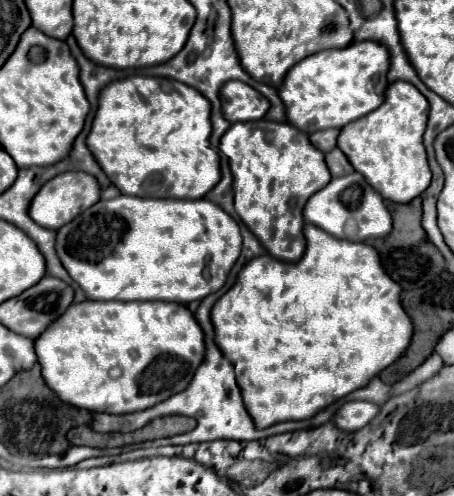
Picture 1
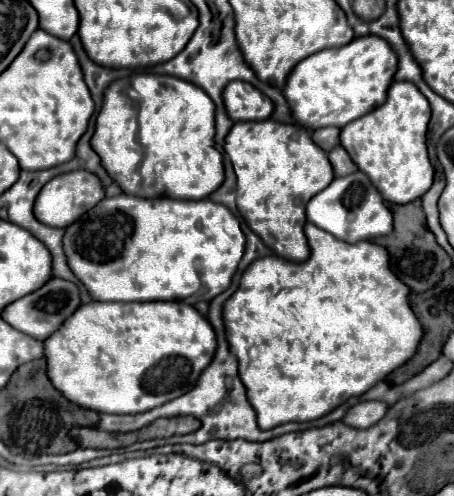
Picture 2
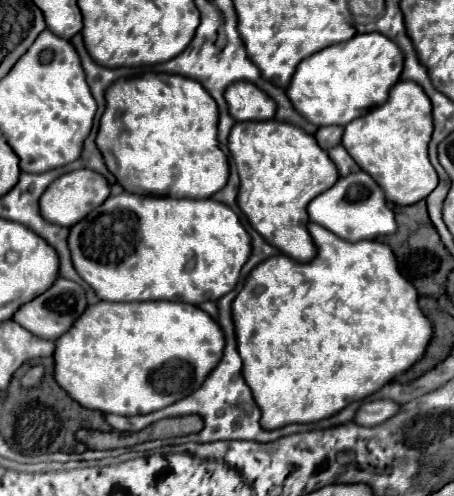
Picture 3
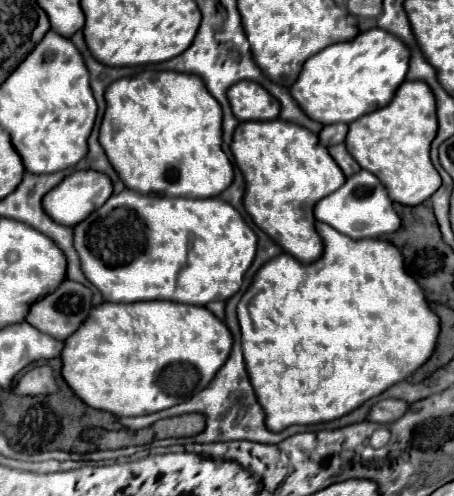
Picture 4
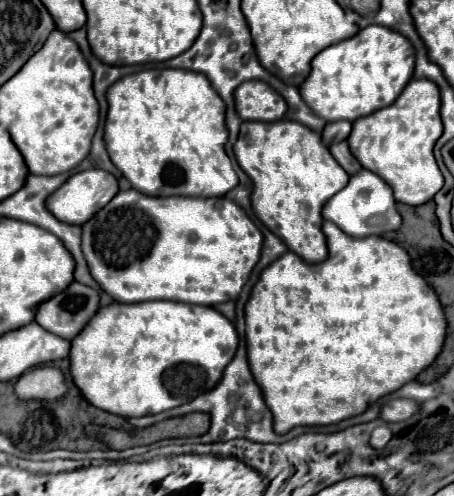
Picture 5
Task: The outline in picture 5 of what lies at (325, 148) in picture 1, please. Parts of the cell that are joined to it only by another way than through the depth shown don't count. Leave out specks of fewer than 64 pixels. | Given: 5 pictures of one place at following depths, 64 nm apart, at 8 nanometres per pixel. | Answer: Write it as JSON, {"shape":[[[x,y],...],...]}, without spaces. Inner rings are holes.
{"shape":[[[338,120],[338,122],[328,122],[324,132],[322,132],[322,140],[326,146],[332,146],[336,142],[342,142],[350,136],[350,130],[352,130],[352,124],[346,122],[346,120]]]}

